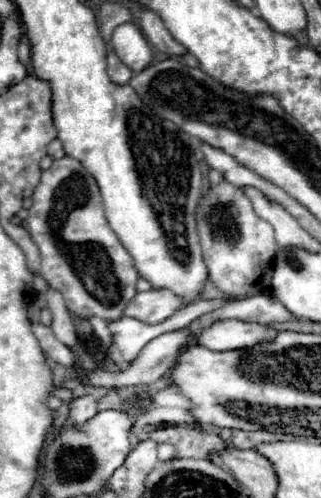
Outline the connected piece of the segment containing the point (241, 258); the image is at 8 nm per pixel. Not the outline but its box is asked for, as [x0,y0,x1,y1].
[197,181,277,301]

